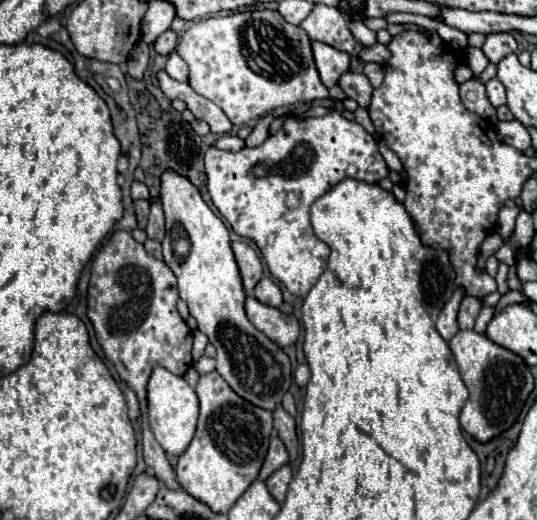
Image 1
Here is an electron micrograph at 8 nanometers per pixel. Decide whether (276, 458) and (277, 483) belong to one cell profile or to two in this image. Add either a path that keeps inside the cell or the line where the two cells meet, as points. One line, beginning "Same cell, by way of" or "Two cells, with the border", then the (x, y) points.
Two cells, with the border (265, 481), (274, 472), (276, 472), (276, 470), (279, 470), (282, 466), (289, 464)

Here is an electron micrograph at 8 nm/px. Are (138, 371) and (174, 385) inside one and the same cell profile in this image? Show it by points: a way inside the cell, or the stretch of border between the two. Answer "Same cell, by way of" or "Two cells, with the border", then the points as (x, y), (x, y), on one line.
Two cells, with the border (168, 456), (162, 446), (158, 444), (148, 424), (147, 383), (152, 370), (156, 366), (163, 366), (172, 374), (183, 376)

